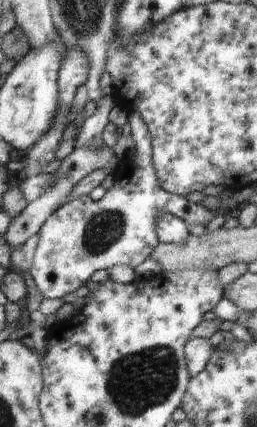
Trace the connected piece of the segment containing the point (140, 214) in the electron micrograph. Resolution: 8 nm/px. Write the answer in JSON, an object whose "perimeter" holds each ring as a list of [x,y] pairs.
{"perimeter":[[[129,110],[127,114],[135,146],[132,156],[134,178],[122,186],[113,181],[114,185],[97,201],[89,194],[73,198],[46,219],[39,230],[39,243],[28,270],[43,298],[62,298],[64,294],[80,288],[96,270],[108,270],[115,264],[126,264],[135,269],[142,264],[157,247],[156,217],[162,213],[172,212],[186,224],[202,226],[206,226],[215,214],[201,204],[191,203],[185,196],[165,191],[160,186],[154,165],[151,131],[137,110]]]}

